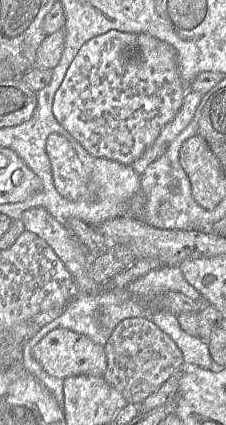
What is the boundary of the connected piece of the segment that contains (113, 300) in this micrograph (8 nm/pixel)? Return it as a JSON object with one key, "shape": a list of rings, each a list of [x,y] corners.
{"shape":[[[178,266],[159,267],[122,290],[99,290],[97,293],[92,294],[78,292],[77,295],[70,300],[64,312],[59,317],[43,326],[25,344],[23,348],[23,363],[25,369],[45,386],[62,408],[64,400],[63,380],[49,375],[34,359],[32,355],[34,346],[50,331],[63,328],[84,335],[94,343],[104,347],[111,333],[121,321],[128,318],[151,318],[156,312],[157,299],[169,291],[180,292],[194,300],[199,300],[203,297],[186,281]]]}

